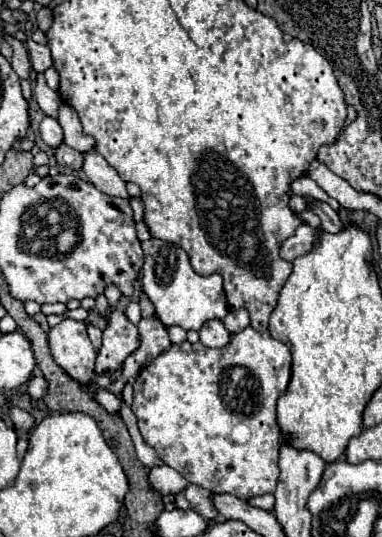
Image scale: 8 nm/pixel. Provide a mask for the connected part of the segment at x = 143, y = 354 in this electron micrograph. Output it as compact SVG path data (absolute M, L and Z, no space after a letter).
M140 292L140 300L138 302L140 302L140 308L142 308L142 320L138 324L138 330L140 330L140 348L136 350L136 354L130 354L126 358L120 378L116 378L108 386L108 390L112 394L116 394L116 396L122 394L122 390L124 390L126 384L134 384L136 382L138 372L148 362L152 362L156 356L160 356L162 352L166 352L172 346L164 324L156 316L154 304L148 300L148 296L144 292Z

